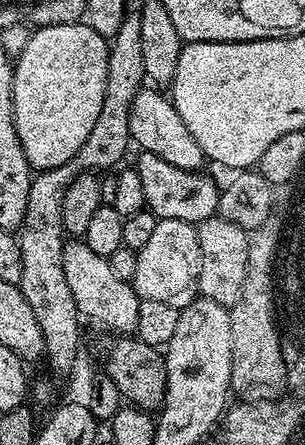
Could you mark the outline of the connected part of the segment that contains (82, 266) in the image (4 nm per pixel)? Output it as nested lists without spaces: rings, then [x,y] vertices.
[[[70,239],[63,250],[63,275],[67,278],[71,298],[75,298],[77,311],[86,321],[94,320],[95,323],[117,332],[113,334],[136,333],[142,299],[130,281],[118,278],[115,270],[111,270],[108,256],[95,254],[95,250],[91,250],[84,239]]]

